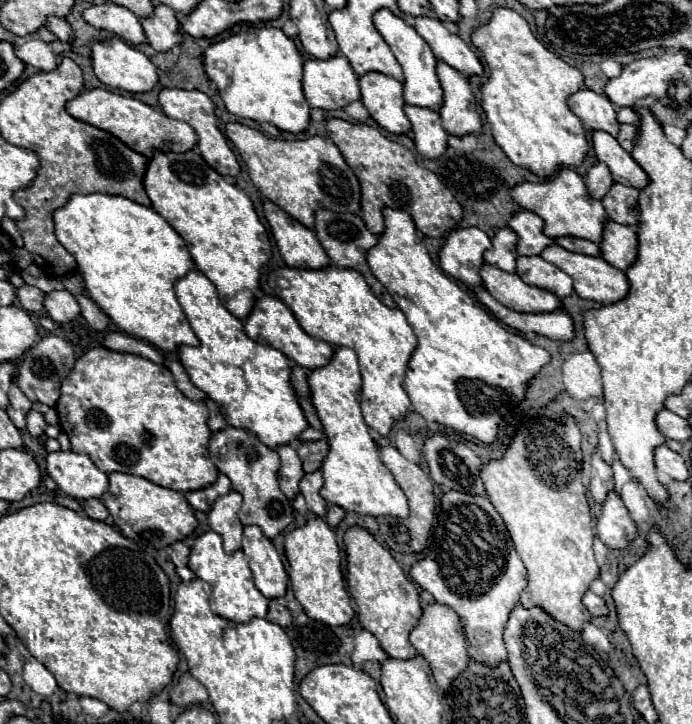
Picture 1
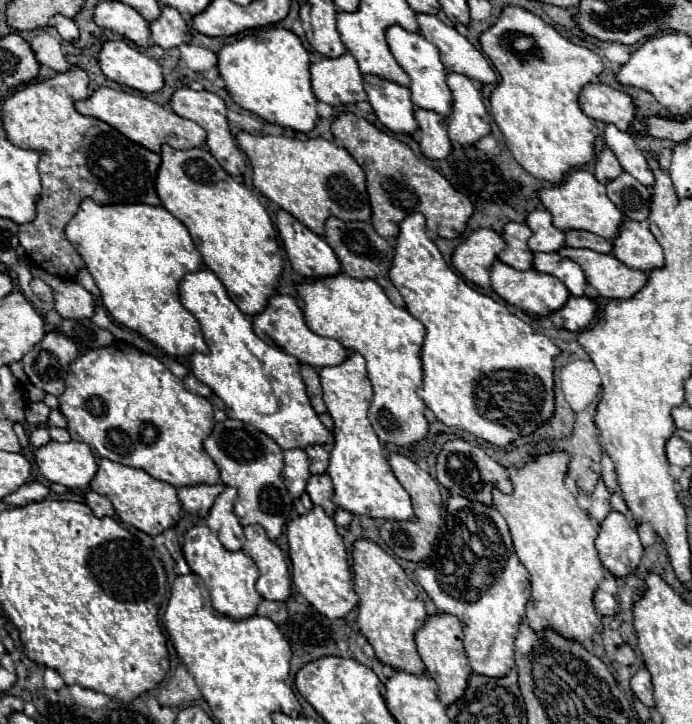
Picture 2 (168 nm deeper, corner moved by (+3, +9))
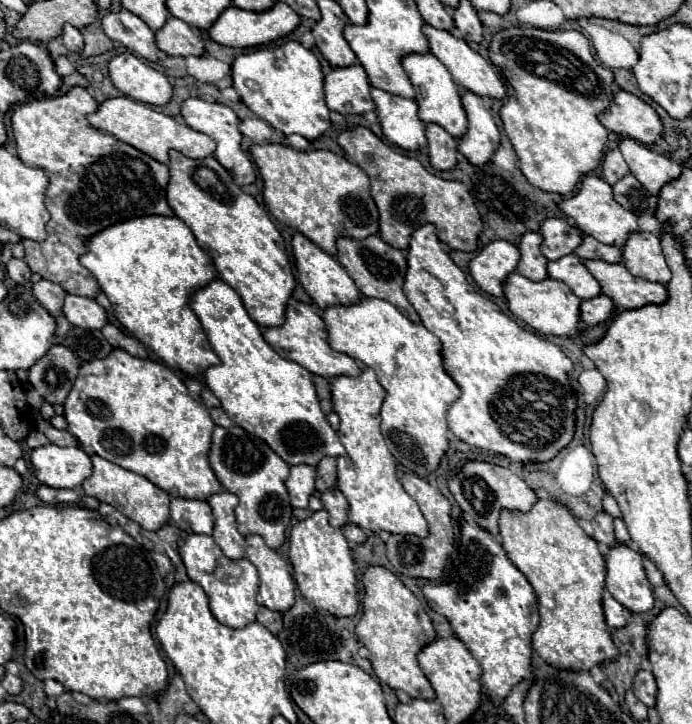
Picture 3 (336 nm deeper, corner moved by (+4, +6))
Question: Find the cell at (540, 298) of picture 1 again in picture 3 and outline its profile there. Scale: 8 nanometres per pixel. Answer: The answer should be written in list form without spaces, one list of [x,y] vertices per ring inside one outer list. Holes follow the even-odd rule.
[[[514,272],[508,276],[504,290],[506,290],[510,312],[518,320],[522,320],[530,328],[534,328],[536,332],[546,334],[546,336],[566,336],[566,338],[580,336],[582,300],[578,296],[574,296],[574,292],[564,282],[552,280],[552,278],[546,278],[544,282],[532,282],[532,280],[524,278],[522,274]]]

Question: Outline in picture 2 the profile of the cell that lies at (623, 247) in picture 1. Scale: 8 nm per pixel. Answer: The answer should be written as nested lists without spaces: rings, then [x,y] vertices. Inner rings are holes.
[[[623,221],[623,225],[619,227],[619,235],[613,239],[613,255],[625,263],[631,269],[639,269],[639,271],[651,271],[655,267],[663,265],[663,251],[659,247],[659,243],[653,239],[649,227],[645,223],[639,221]]]

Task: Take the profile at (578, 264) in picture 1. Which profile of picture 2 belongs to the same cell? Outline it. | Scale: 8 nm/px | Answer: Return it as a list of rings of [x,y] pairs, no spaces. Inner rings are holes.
[[[561,247],[557,253],[565,259],[575,261],[583,269],[587,283],[607,299],[629,299],[647,281],[647,275],[643,271],[623,265],[609,253],[573,247]]]

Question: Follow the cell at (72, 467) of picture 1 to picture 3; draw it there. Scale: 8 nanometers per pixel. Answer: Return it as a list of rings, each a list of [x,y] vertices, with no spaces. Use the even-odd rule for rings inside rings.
[[[40,446],[30,454],[36,478],[50,488],[80,488],[92,474],[92,460],[82,448]]]

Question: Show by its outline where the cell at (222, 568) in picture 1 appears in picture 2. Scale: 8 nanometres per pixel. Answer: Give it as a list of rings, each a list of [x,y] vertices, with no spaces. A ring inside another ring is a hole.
[[[195,525],[185,535],[183,555],[191,571],[203,579],[215,611],[233,619],[245,619],[255,615],[259,603],[263,601],[263,597],[255,589],[259,571],[245,551],[227,551],[215,531],[211,531],[207,525]]]

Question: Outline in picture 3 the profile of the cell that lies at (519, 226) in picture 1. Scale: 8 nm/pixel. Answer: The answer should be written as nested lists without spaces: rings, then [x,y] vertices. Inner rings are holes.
[[[548,218],[548,222],[544,222],[544,226],[540,228],[540,234],[544,236],[542,254],[548,260],[558,260],[572,254],[584,238],[584,234],[576,226],[562,218]]]

